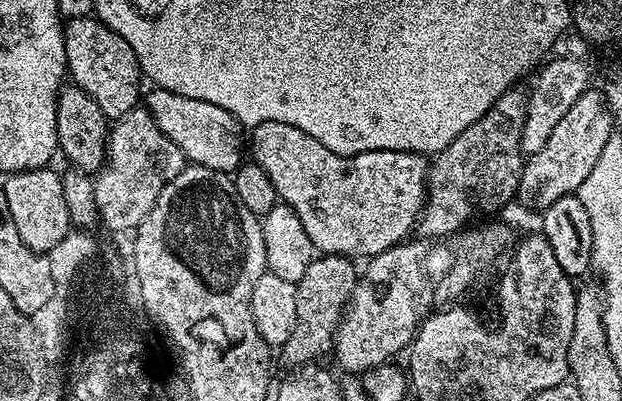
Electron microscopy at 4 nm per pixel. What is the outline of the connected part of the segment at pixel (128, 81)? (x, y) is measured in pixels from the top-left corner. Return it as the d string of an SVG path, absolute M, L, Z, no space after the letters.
M88 17L84 19L67 19L63 29L63 36L65 37L67 74L70 82L85 93L89 93L89 97L93 97L93 101L97 101L97 105L101 105L101 113L105 113L108 120L118 121L140 106L139 79L141 80L141 72L139 62L129 45L129 41L125 41L123 35L113 33L113 29L109 29L98 19Z

